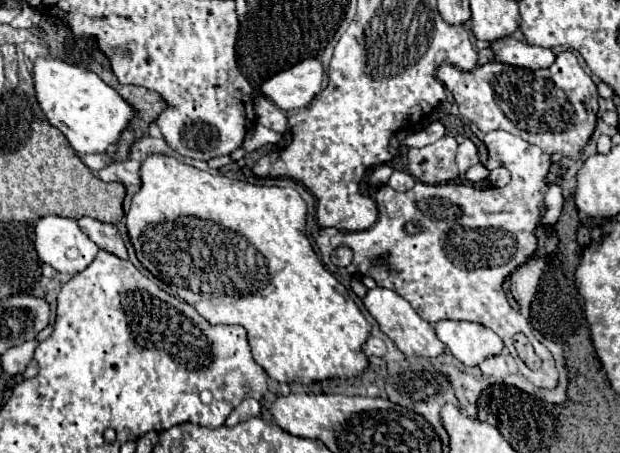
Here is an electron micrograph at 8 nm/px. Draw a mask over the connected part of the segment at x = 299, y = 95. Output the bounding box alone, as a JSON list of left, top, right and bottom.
[261,57,323,111]

